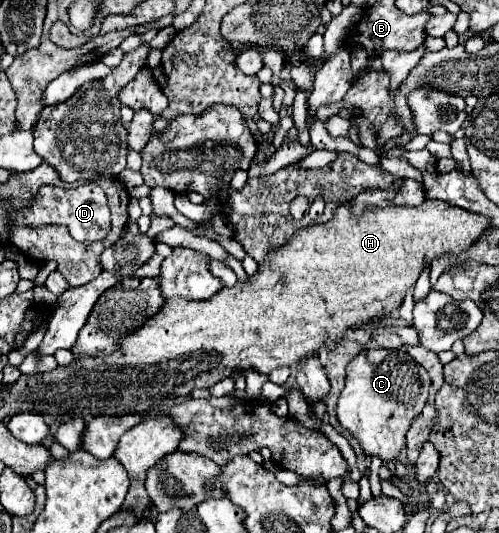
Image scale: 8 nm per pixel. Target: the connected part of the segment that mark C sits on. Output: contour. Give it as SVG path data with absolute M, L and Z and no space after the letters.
M365 349L347 365L345 387L337 399L337 419L357 437L367 455L377 455L385 463L389 463L405 447L405 433L413 417L419 415L419 411L425 407L429 387L429 373L417 361L413 361L405 349Z

